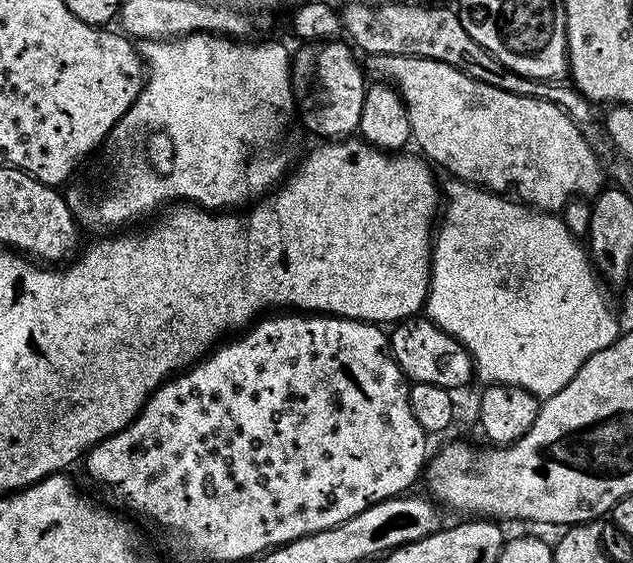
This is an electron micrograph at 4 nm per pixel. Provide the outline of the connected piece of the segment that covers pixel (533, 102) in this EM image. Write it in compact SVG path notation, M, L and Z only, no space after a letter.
M368 55L366 67L381 80L390 81L400 92L410 117L411 142L420 146L419 154L425 160L449 171L453 180L479 185L505 197L515 196L519 202L549 213L563 212L570 200L595 196L605 186L605 168L604 171L600 168L591 141L580 132L581 124L550 101L506 93L506 89L486 85L486 81L478 81L442 61L413 55Z

